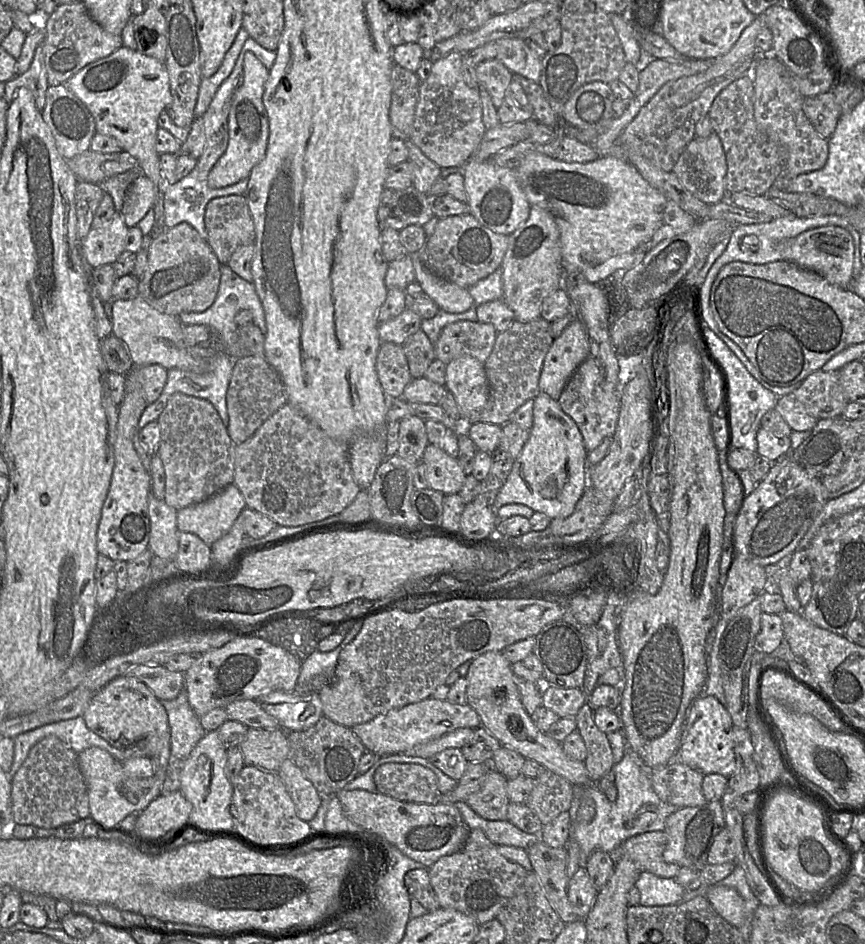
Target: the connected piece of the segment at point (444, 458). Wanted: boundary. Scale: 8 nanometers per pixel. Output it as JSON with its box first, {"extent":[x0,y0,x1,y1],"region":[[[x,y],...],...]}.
{"extent":[419,444,466,494],"region":[[[428,444],[419,463],[425,468],[430,489],[444,494],[459,493],[466,475],[456,458],[449,456],[438,446]]]}

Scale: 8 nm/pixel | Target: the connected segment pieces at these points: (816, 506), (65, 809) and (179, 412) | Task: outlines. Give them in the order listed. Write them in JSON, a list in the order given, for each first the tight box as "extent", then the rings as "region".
[{"extent":[734,457,826,567],"region":[[[781,457],[771,467],[768,474],[758,482],[755,490],[743,500],[734,526],[734,557],[745,558],[765,567],[793,555],[825,503],[826,499],[819,479],[788,458]]]},{"extent":[11,735,90,828],"region":[[[53,735],[37,742],[12,778],[11,808],[17,824],[41,828],[57,828],[90,816],[88,789],[79,767],[78,754]]]},{"extent":[157,393,234,510],"region":[[[174,393],[157,419],[160,427],[158,454],[165,471],[165,502],[176,510],[202,502],[234,480],[234,443],[214,406],[207,400]]]}]

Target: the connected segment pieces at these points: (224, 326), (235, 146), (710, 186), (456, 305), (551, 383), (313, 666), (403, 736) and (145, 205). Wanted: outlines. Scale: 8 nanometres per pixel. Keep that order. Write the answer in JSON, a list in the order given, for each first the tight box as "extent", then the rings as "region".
[{"extent":[178,263,266,357],"region":[[[220,263],[220,285],[214,302],[202,312],[185,312],[178,316],[185,325],[203,325],[211,329],[223,344],[223,351],[229,357],[237,356],[237,328],[235,315],[241,310],[249,310],[252,314],[252,323],[257,326],[263,335],[266,334],[266,324],[262,304],[256,294],[254,285],[239,277],[227,264]]]},{"extent":[208,52,269,189],"region":[[[251,52],[245,54],[243,67],[243,84],[236,92],[228,114],[228,146],[208,175],[208,187],[212,189],[223,188],[249,177],[252,168],[266,154],[269,124],[263,94],[269,70]]]},{"extent":[672,132,727,205],"region":[[[715,132],[707,138],[695,137],[679,156],[672,172],[690,194],[709,205],[726,198],[727,162],[721,139]]]},{"extent":[408,253,475,313],"region":[[[416,253],[408,255],[410,255],[414,266],[415,280],[439,309],[450,313],[461,313],[475,305],[467,288],[460,287],[433,274],[422,264]]]},{"extent":[539,317,589,401],"region":[[[575,317],[554,339],[545,355],[539,379],[540,391],[558,401],[569,379],[589,356],[588,336]]]},{"extent":[296,620,363,694],"region":[[[363,620],[357,622],[345,635],[343,641],[330,652],[321,652],[316,649],[306,659],[302,661],[300,675],[296,692],[311,694],[310,680],[319,674],[332,675],[337,667],[338,659],[341,651],[351,643],[358,635],[362,628]]]},{"extent":[351,698,481,756],"region":[[[427,698],[400,708],[390,709],[369,722],[351,728],[368,752],[378,756],[406,753],[414,746],[459,728],[481,726],[477,712],[468,704],[453,704],[447,700]]]},{"extent":[120,174,156,228],"region":[[[144,174],[135,179],[125,194],[120,214],[127,228],[134,227],[154,206],[156,190],[153,182]]]}]

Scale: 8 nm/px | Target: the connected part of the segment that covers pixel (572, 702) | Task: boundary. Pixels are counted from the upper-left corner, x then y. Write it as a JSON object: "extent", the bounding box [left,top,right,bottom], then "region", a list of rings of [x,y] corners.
{"extent":[542,684,587,718],"region":[[[546,684],[542,694],[542,705],[560,718],[575,717],[587,703],[587,696],[581,688],[562,688]]]}

